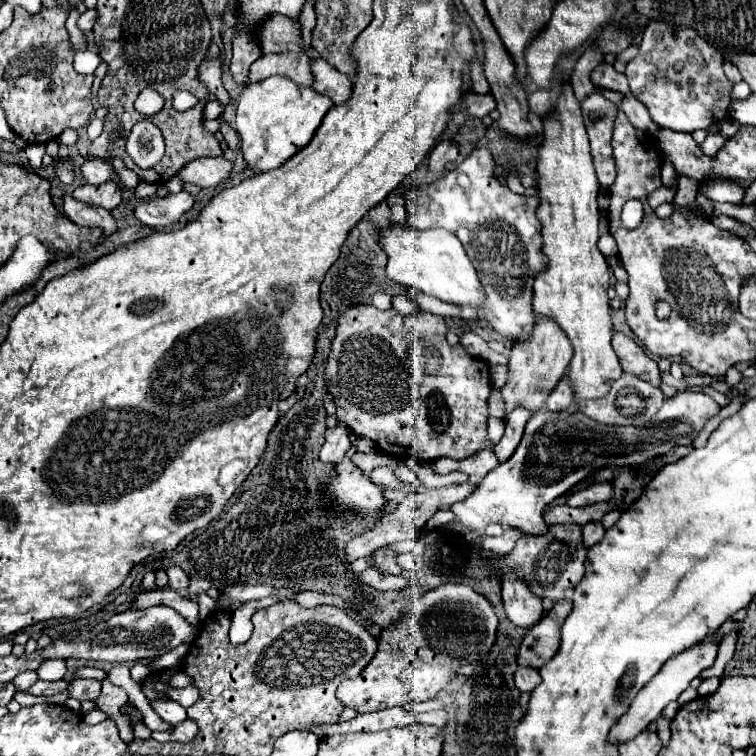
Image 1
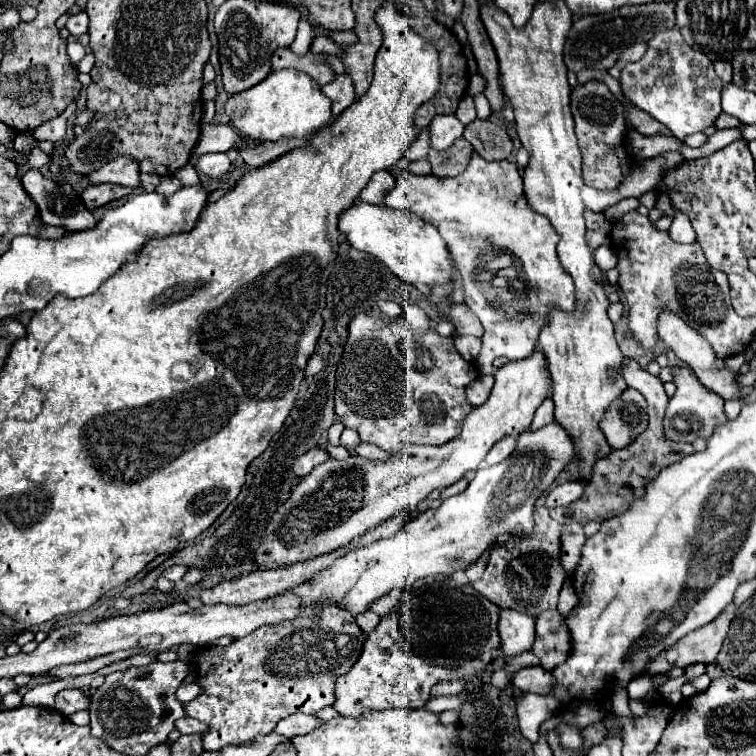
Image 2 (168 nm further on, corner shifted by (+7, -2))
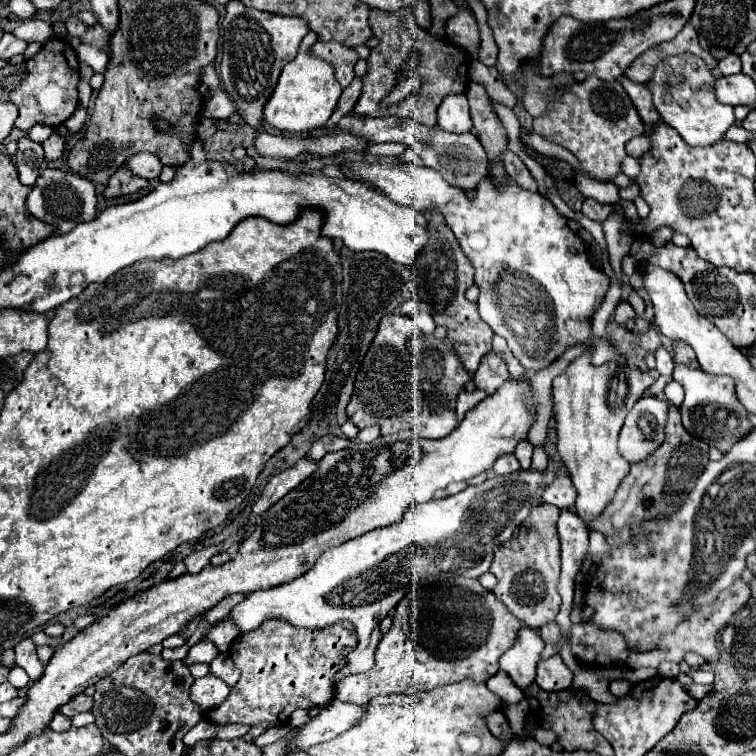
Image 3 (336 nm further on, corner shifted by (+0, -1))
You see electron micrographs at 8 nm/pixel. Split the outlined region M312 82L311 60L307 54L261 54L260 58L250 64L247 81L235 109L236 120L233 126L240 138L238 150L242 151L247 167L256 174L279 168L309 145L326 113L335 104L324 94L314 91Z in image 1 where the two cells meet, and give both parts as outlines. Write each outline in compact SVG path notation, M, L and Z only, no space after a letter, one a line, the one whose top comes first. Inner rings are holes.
M261 54L260 58L250 64L245 86L260 83L273 76L285 77L296 83L296 86L311 87L311 60L307 54Z
M281 76L244 85L239 96L233 125L240 138L238 150L242 151L247 167L256 174L279 168L309 145L326 113L335 104L324 94L314 91L312 86L296 86Z

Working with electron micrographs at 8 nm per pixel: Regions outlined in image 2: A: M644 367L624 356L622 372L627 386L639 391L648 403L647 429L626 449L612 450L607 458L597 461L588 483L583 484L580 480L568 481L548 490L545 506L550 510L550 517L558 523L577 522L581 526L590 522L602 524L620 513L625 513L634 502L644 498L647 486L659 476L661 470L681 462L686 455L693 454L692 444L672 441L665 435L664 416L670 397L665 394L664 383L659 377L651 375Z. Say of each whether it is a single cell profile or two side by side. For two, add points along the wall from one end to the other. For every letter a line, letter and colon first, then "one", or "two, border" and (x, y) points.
A: two, border (585, 484), (580, 497), (567, 504), (553, 507), (550, 510)

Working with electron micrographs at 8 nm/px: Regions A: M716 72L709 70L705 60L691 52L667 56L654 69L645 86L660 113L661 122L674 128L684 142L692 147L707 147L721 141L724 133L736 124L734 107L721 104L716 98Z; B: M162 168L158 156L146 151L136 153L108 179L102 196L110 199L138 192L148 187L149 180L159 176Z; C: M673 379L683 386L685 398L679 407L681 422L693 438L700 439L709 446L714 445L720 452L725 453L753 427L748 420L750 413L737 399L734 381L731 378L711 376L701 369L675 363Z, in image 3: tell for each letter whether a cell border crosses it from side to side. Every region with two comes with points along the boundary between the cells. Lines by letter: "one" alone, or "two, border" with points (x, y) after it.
A: one
B: two, border (124, 167), (133, 174), (148, 180)
C: one

